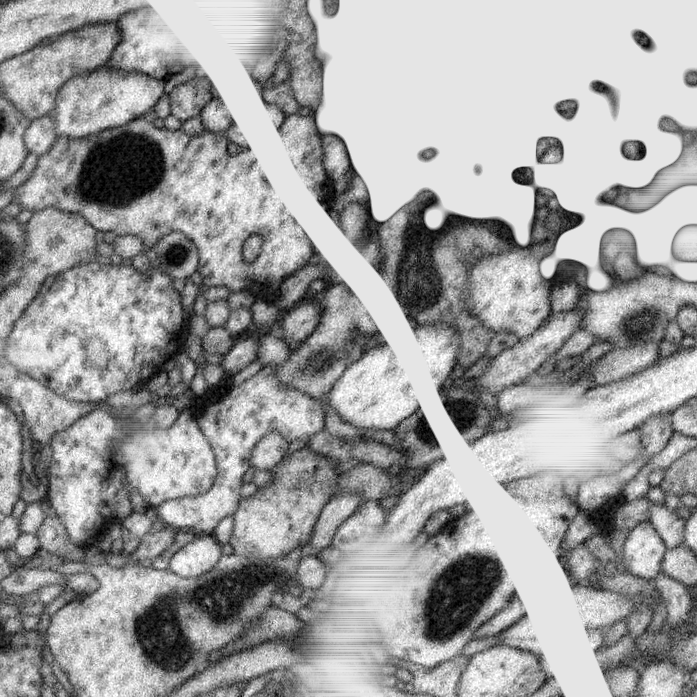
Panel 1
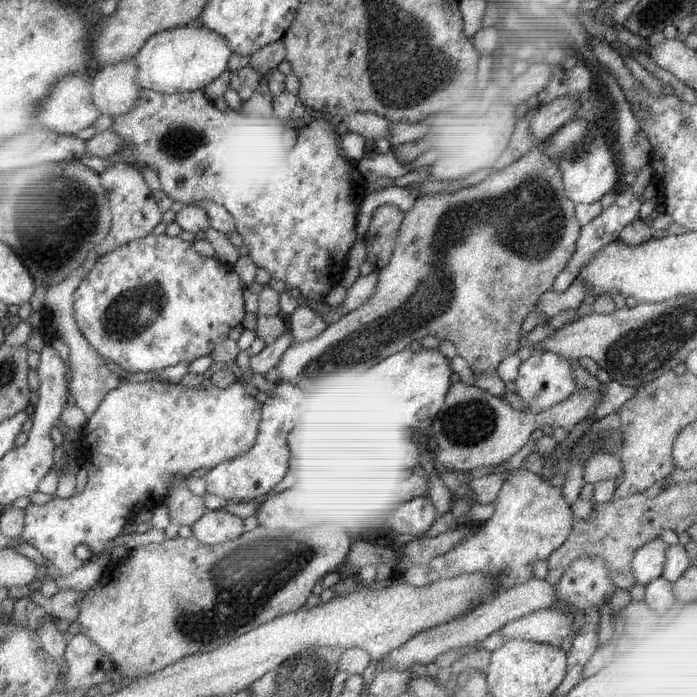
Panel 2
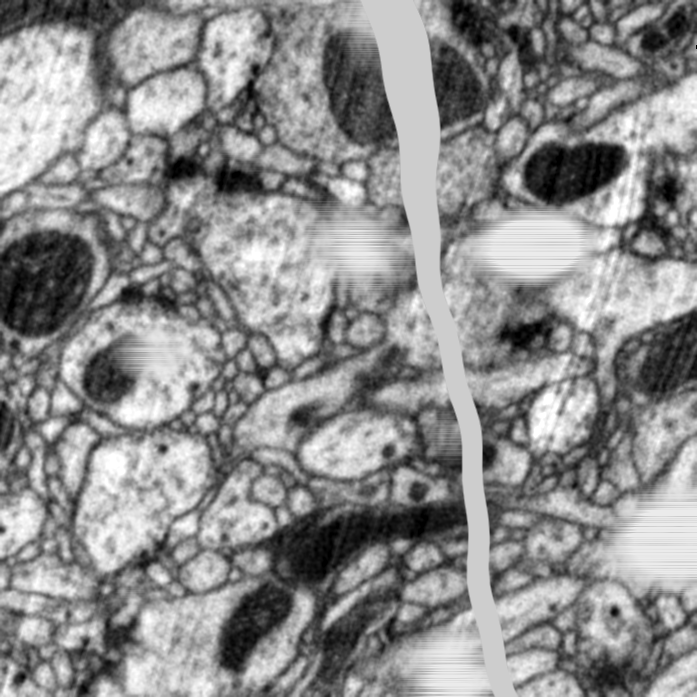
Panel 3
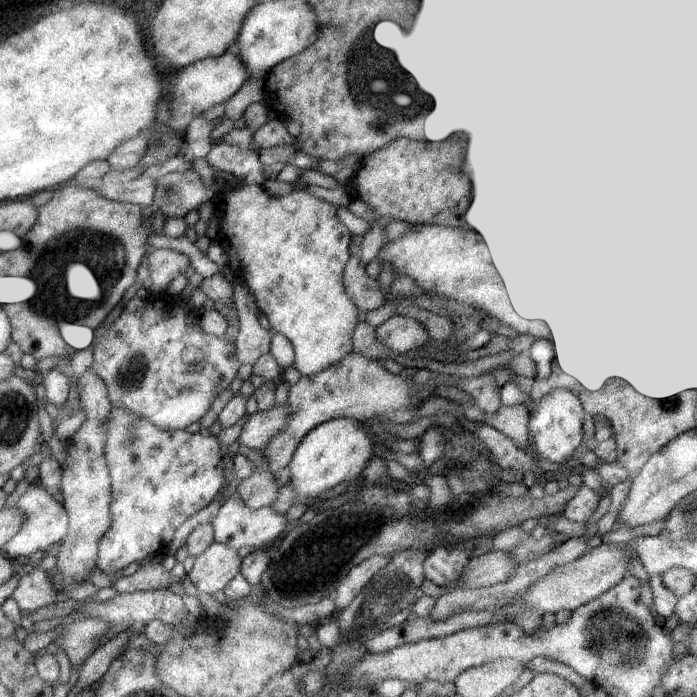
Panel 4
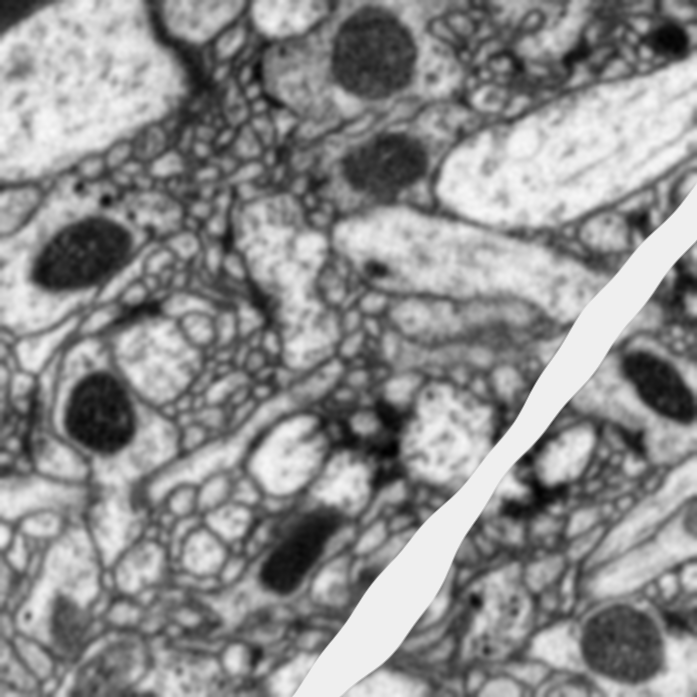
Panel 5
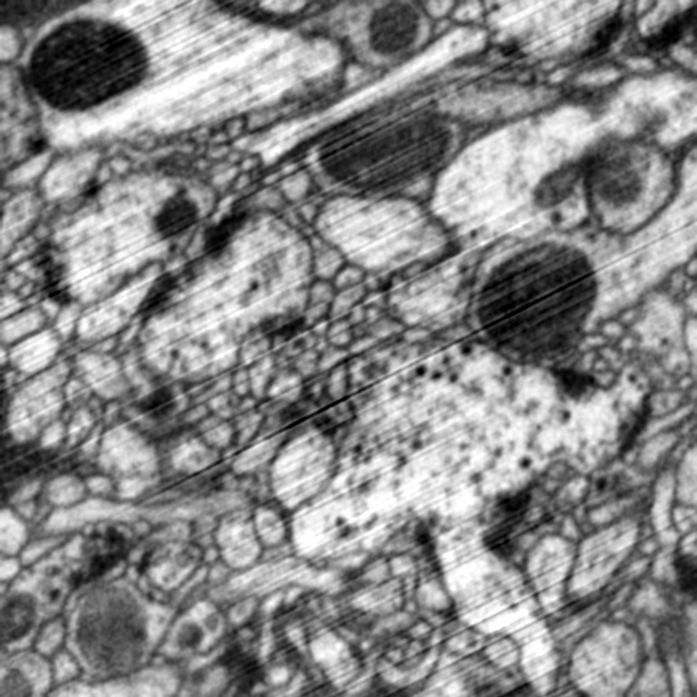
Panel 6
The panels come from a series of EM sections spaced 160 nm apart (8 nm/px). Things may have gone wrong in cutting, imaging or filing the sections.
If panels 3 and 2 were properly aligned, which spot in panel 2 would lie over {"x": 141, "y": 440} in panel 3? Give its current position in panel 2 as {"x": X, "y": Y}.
{"x": 158, "y": 390}

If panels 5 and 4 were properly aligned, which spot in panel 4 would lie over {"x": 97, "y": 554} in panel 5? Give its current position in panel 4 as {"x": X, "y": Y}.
{"x": 111, "y": 565}

